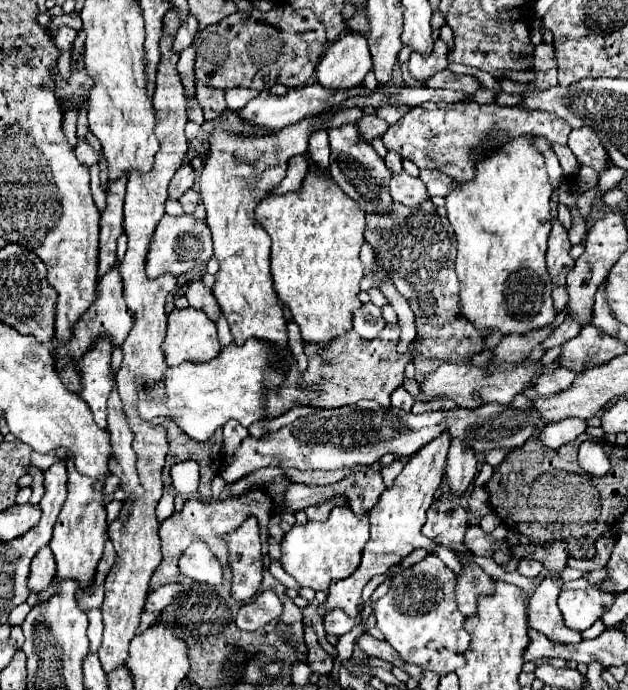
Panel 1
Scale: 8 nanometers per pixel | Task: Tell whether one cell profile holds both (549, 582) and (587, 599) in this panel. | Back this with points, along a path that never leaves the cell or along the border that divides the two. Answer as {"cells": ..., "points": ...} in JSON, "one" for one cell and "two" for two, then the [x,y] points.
{"cells":"two","points":[[562,590],[557,603],[564,617],[564,622],[568,628],[581,633]]}

